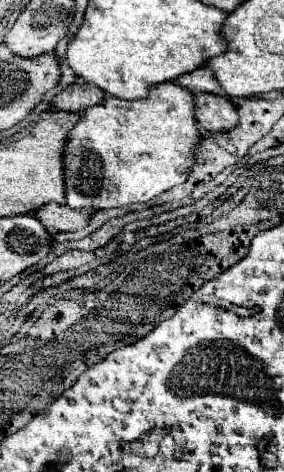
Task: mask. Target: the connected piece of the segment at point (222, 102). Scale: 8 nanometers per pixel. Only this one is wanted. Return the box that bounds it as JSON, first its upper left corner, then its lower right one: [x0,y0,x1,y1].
[194,93,238,131]

